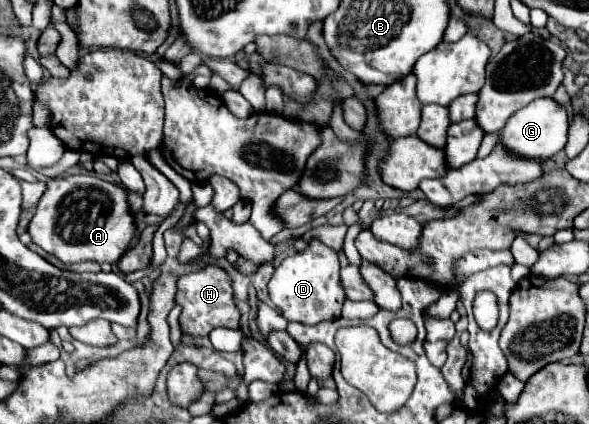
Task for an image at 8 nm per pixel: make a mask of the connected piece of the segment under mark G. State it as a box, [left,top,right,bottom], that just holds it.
[499,98,569,162]

